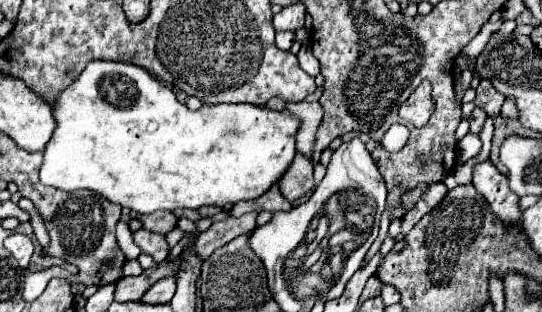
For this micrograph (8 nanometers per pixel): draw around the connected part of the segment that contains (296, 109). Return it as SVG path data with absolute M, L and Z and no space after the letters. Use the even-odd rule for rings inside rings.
M274 97L266 103L266 106L269 109L273 109L273 111L289 111L291 115L295 115L299 119L299 129L297 129L299 151L303 155L307 155L307 151L311 151L311 147L313 147L315 131L317 131L319 123L321 123L321 115L323 115L319 102L288 103L278 97Z

